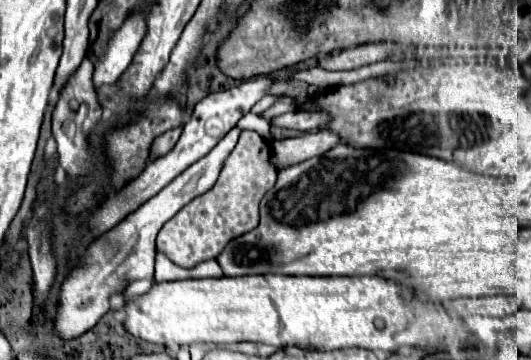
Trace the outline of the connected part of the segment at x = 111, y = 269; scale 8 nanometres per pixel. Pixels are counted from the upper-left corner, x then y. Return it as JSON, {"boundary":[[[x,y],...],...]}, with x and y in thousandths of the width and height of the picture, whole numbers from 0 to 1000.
{"boundary":[[[448,353],[429,364],[422,375],[422,386],[414,386],[411,403],[392,431],[384,431],[365,458],[358,458],[347,481],[339,481],[324,503],[324,514],[313,514],[298,542],[290,542],[271,569],[264,569],[230,619],[222,619],[203,647],[196,647],[192,664],[173,675],[173,686],[166,692],[166,703],[158,714],[158,731],[147,747],[139,747],[136,764],[117,786],[113,858],[109,858],[109,886],[105,886],[105,925],[117,931],[117,942],[139,942],[139,936],[154,931],[158,919],[173,914],[185,897],[185,886],[203,864],[207,825],[234,814],[249,781],[290,769],[294,647],[324,597],[331,597],[365,547],[399,525],[399,514],[407,508],[407,497],[418,475],[422,442],[444,408],[452,369],[456,369],[456,358],[448,358]]]}

